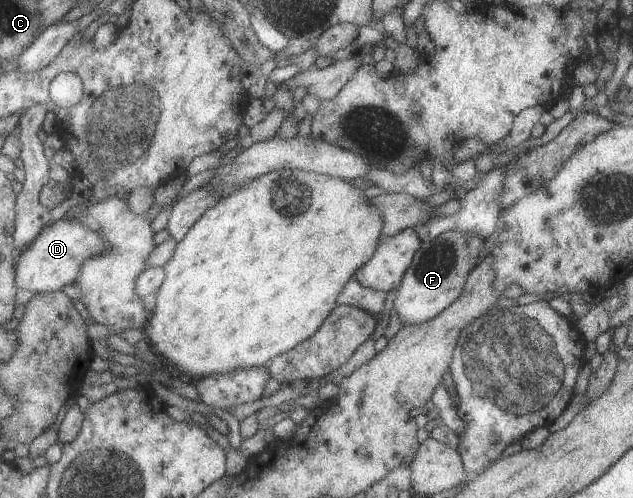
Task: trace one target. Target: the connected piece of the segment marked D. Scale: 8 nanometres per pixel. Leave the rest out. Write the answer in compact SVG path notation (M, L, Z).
M58 219L47 225L41 234L16 258L16 283L18 288L32 293L61 291L63 286L75 285L85 261L104 254L109 245L100 233L87 228L81 221Z

